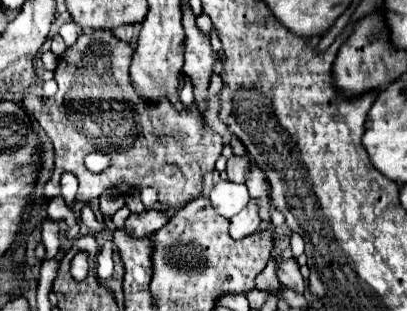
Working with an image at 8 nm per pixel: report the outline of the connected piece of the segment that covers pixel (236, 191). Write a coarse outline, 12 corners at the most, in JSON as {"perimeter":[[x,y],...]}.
{"perimeter":[[218,181],[210,201],[220,215],[236,215],[250,195],[245,184]]}

